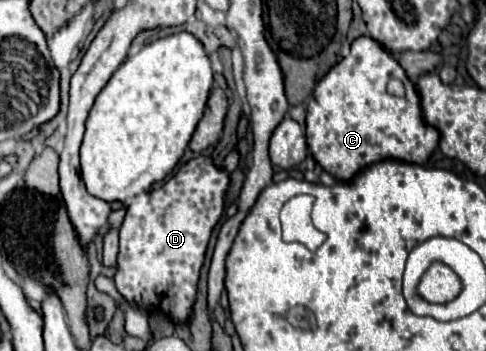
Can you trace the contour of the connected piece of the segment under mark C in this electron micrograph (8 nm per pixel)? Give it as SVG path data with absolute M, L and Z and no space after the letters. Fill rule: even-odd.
M368 36L352 42L350 54L318 82L312 102L308 104L308 150L314 160L340 182L352 180L362 168L382 160L424 164L438 146L438 130L422 122L420 98L414 84L408 80L394 56L374 44ZM390 78L398 78L404 84L404 98L386 92L386 82ZM312 134L316 134L316 138L312 138Z

